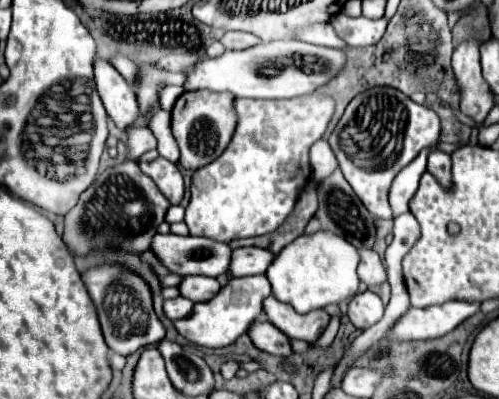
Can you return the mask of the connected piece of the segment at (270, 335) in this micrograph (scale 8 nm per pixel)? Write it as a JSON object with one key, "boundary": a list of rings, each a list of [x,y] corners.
{"boundary":[[[255,321],[251,327],[249,327],[249,337],[251,341],[255,343],[257,349],[265,351],[265,353],[271,353],[271,355],[277,355],[277,357],[289,357],[293,355],[293,349],[291,349],[291,343],[289,343],[289,337],[283,335],[273,323],[269,321]]]}

